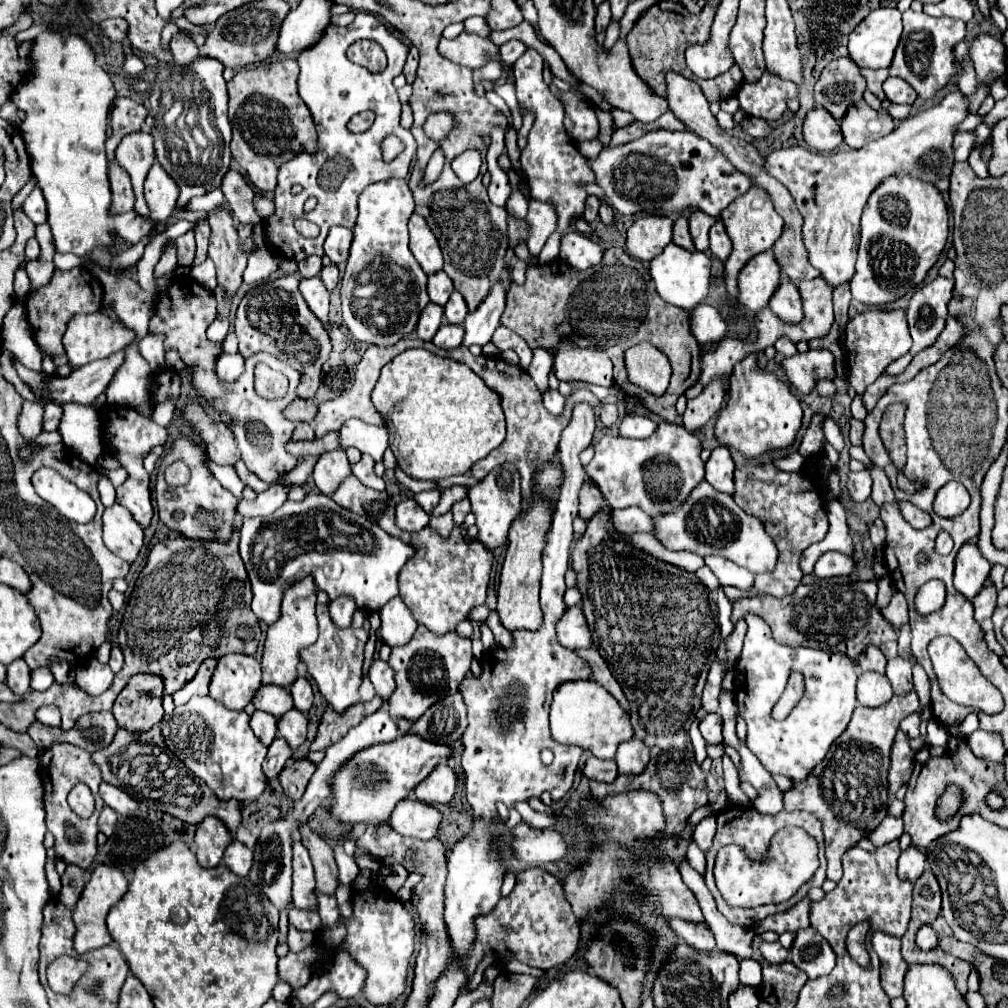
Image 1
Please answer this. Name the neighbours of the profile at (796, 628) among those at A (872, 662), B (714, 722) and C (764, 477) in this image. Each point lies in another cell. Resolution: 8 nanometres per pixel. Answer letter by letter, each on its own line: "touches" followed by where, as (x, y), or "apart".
A: touches (865, 648)
B: apart
C: touches (767, 594)

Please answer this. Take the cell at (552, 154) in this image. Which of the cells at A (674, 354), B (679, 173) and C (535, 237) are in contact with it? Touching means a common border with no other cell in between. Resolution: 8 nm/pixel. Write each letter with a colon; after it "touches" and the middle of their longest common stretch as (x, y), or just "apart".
A: touches (548, 261)
B: touches (593, 171)
C: touches (556, 221)

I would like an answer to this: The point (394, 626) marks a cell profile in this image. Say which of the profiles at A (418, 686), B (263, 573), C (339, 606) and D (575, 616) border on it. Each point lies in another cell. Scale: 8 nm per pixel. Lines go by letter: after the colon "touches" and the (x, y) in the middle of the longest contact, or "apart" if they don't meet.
A: touches (409, 640)
B: touches (388, 601)
C: apart
D: apart

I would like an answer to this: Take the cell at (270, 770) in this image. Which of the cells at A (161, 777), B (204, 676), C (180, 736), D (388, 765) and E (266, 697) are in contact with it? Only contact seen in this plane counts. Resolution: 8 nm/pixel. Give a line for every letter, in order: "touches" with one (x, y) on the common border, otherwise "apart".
A: apart
B: apart
C: touches (263, 765)
D: apart
E: apart

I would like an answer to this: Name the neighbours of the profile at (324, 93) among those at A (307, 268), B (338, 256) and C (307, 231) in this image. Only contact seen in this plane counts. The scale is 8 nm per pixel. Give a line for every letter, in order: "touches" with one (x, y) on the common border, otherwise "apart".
A: touches (309, 256)
B: touches (328, 231)
C: touches (309, 221)

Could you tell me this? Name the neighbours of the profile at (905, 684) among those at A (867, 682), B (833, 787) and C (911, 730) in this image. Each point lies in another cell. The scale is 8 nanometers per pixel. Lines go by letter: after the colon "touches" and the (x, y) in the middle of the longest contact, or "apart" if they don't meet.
A: touches (889, 683)
B: touches (902, 695)
C: apart

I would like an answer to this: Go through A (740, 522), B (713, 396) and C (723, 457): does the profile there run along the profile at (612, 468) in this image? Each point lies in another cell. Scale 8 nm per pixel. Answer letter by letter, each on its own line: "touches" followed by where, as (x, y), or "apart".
A: touches (683, 504)
B: touches (688, 429)
C: touches (705, 471)

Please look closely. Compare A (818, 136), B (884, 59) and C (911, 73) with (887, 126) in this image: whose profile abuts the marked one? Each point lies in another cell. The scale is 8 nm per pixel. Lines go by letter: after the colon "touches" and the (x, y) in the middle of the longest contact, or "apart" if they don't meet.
A: touches (841, 130)
B: apart
C: apart

